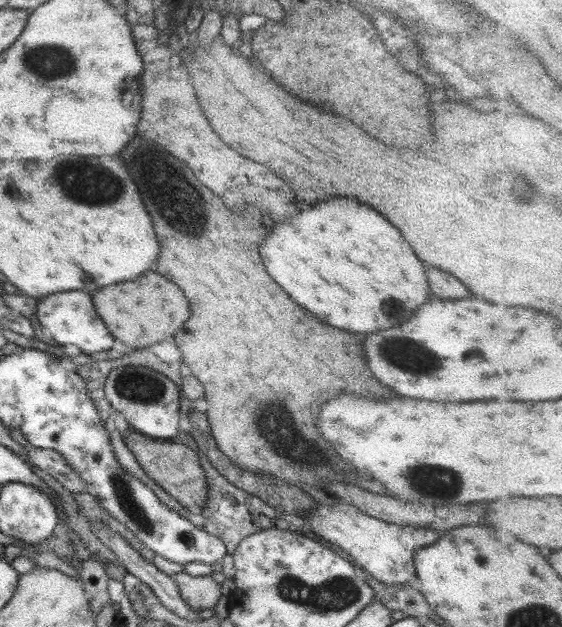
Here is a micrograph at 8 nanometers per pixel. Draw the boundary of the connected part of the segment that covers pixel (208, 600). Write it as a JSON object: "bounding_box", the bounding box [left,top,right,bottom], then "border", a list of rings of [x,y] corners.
{"bounding_box":[171,572,221,611],"border":[[[184,572],[171,575],[175,585],[179,590],[181,599],[196,611],[203,609],[212,610],[221,597],[220,584],[216,583],[210,575],[208,576],[189,576]]]}

